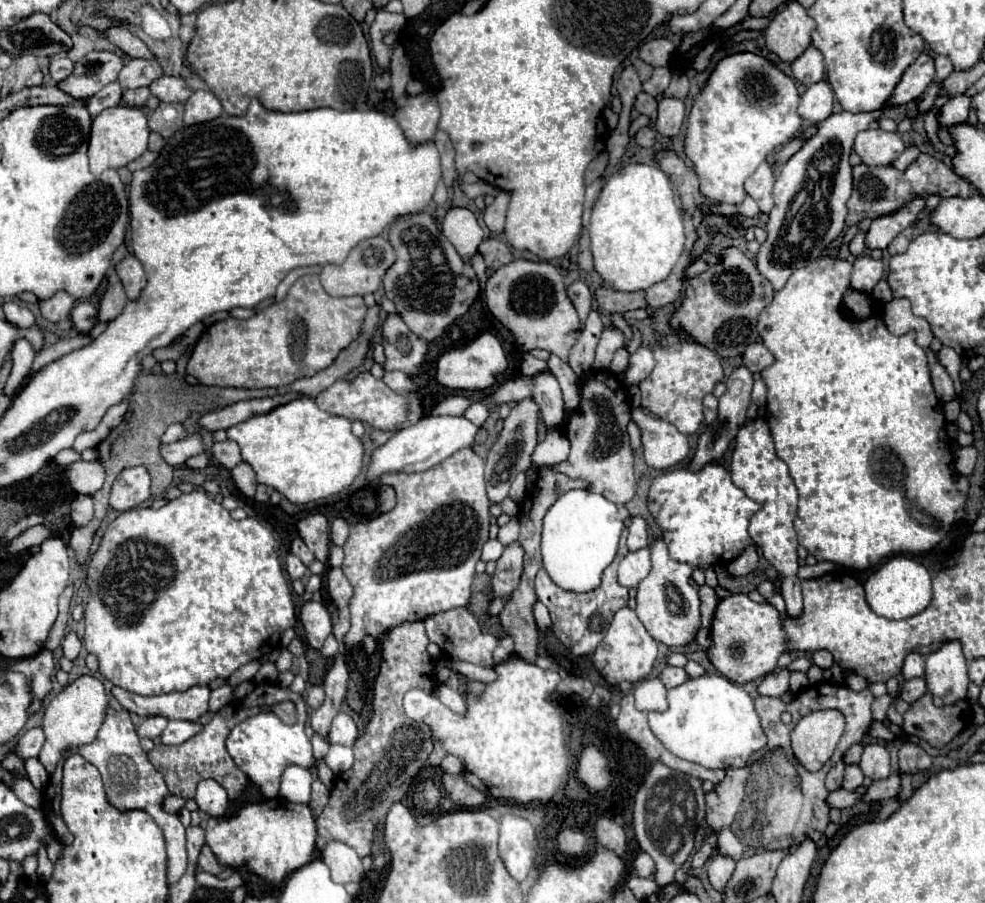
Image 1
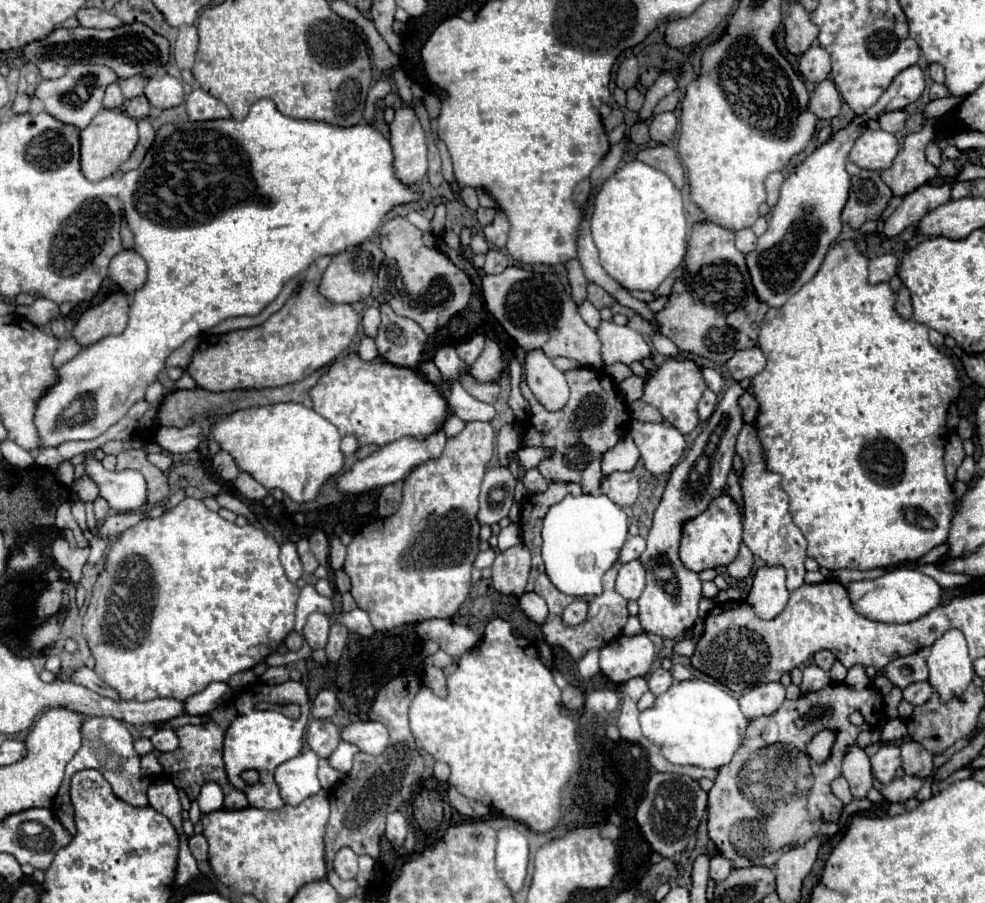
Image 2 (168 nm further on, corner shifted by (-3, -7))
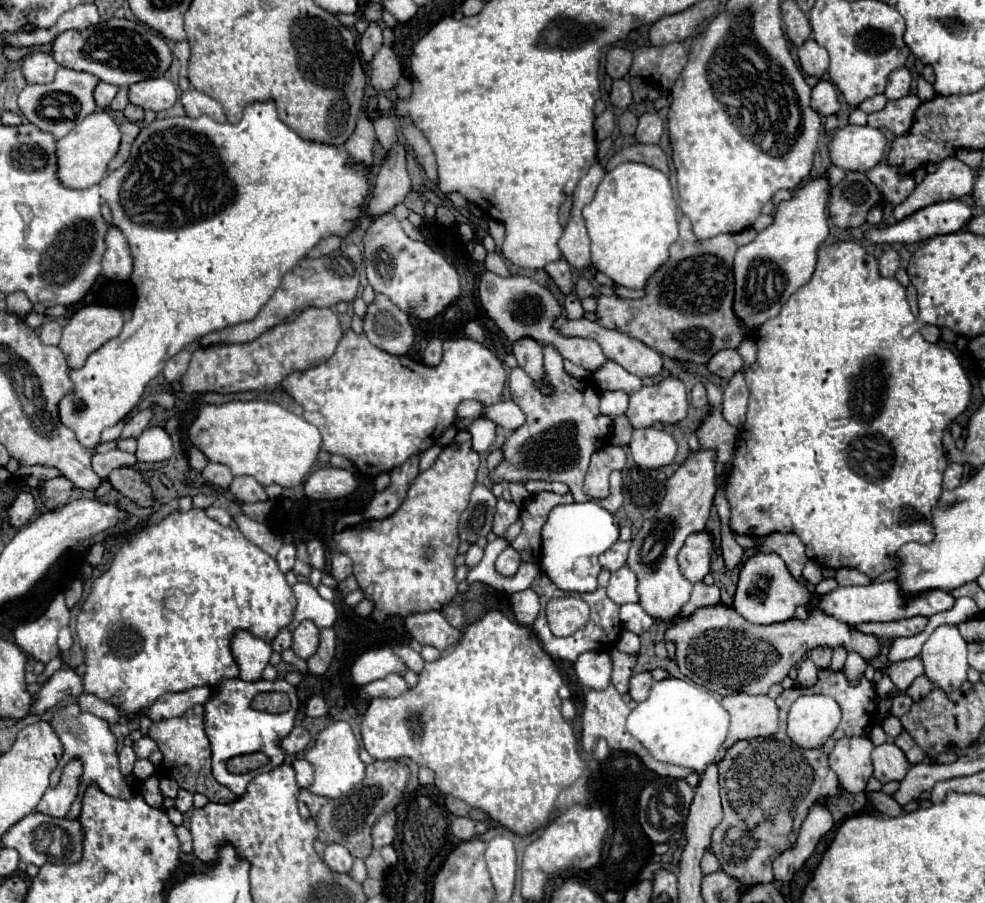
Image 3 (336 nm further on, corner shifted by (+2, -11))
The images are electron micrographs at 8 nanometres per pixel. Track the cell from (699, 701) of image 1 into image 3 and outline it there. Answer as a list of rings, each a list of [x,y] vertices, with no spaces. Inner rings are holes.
[[[665,678],[651,686],[647,700],[639,702],[629,718],[627,730],[635,736],[659,762],[685,766],[693,772],[703,772],[707,764],[719,756],[719,744],[723,744],[729,728],[727,710],[717,696],[691,679]]]

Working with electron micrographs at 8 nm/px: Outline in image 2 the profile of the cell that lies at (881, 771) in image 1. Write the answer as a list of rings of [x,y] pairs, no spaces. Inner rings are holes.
[[[892,744],[880,746],[880,750],[870,758],[870,762],[872,762],[872,776],[878,782],[888,784],[896,776],[896,770],[902,764],[900,750],[898,750],[898,746],[892,746]]]

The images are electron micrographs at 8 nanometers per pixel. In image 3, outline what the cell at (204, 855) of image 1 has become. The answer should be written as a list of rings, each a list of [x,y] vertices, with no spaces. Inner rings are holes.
[[[175,826],[175,834],[177,834],[179,842],[181,842],[181,850],[189,854],[191,852],[191,832],[185,826]]]

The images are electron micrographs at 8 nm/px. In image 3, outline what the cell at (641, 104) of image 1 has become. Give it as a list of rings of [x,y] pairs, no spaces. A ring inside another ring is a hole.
[[[613,80],[609,100],[611,100],[611,104],[617,106],[617,108],[627,108],[627,106],[633,102],[629,82],[627,82],[627,80]]]

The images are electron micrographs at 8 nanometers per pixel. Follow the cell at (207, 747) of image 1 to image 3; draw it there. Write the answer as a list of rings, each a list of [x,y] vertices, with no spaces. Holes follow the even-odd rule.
[[[195,706],[189,708],[183,716],[179,718],[169,718],[169,720],[157,720],[149,728],[149,736],[157,742],[159,750],[163,752],[163,774],[173,778],[181,788],[189,790],[191,794],[199,792],[205,794],[211,802],[233,802],[237,796],[221,786],[213,774],[211,774],[211,748],[209,748],[209,738],[205,734],[203,726],[203,708]]]

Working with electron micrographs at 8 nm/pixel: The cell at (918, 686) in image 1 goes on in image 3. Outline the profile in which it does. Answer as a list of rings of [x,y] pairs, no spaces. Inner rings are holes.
[[[919,676],[919,678],[913,680],[913,684],[907,688],[905,694],[909,694],[909,696],[917,702],[917,700],[921,700],[923,696],[927,696],[933,688],[935,688],[935,684],[933,684],[927,676]]]

